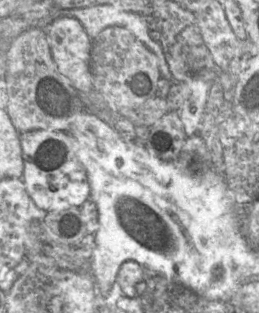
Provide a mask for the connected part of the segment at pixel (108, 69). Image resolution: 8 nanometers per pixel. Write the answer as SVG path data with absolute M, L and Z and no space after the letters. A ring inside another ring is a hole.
M109 26L91 42L91 74L93 90L103 99L107 108L127 117L127 111L137 108L155 96L161 78L154 54L129 30Z

